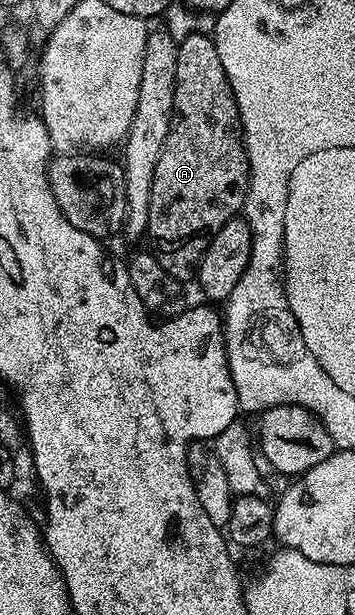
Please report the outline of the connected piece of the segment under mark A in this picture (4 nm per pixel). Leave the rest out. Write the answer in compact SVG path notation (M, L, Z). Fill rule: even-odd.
M194 32L178 42L177 87L173 91L173 119L161 159L153 171L153 195L149 199L149 223L146 236L155 240L154 255L169 271L180 279L196 272L199 260L211 237L232 217L240 216L248 195L251 168L247 162L247 148L243 146L243 130L239 123L239 108L227 82L221 55L217 55L211 33Z

